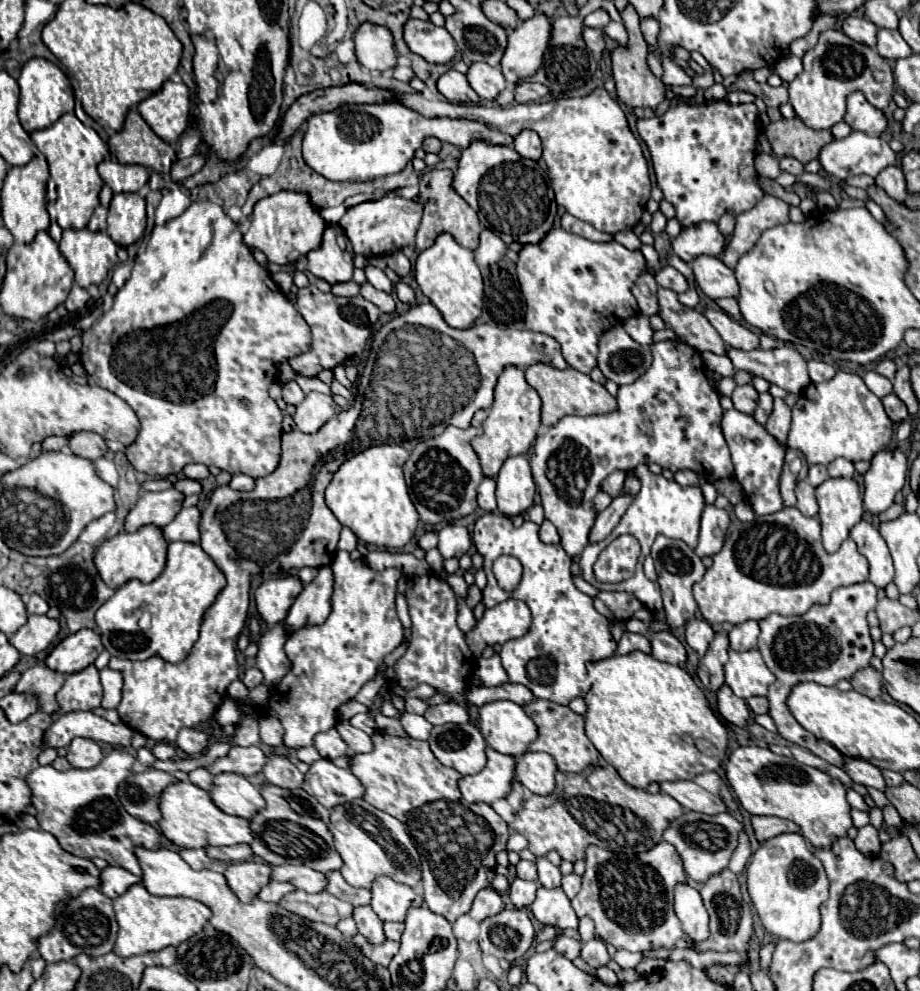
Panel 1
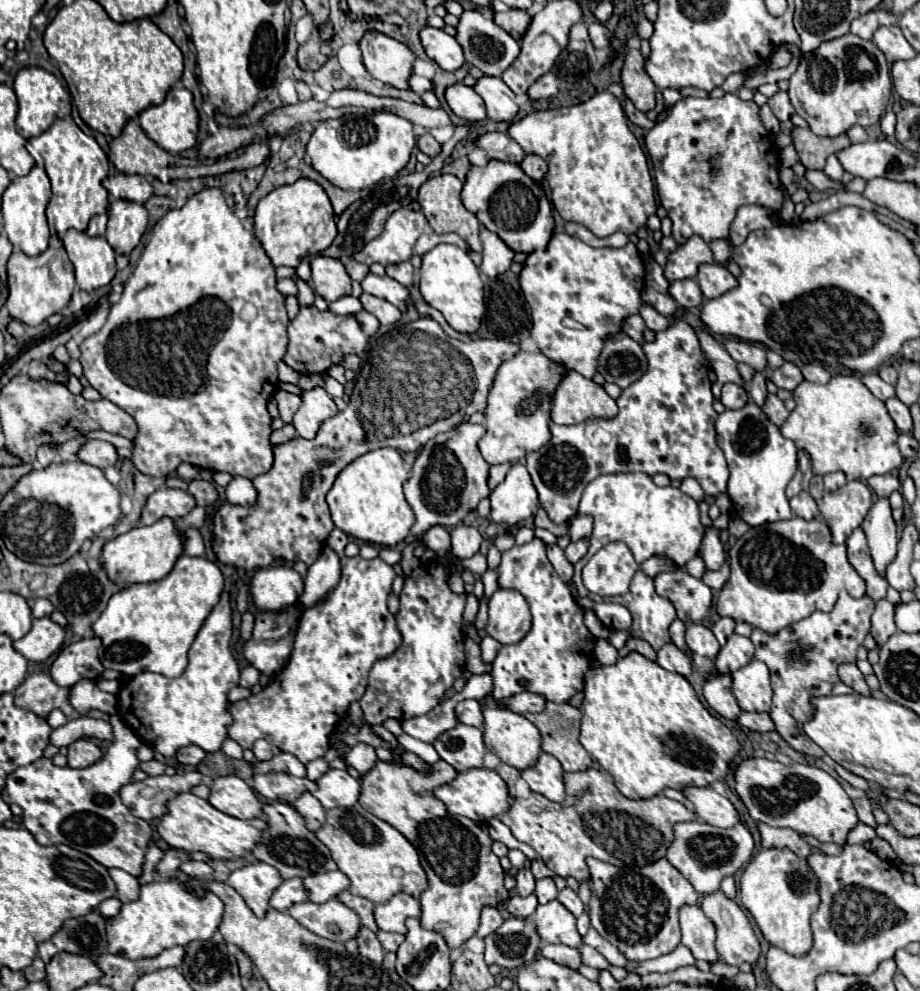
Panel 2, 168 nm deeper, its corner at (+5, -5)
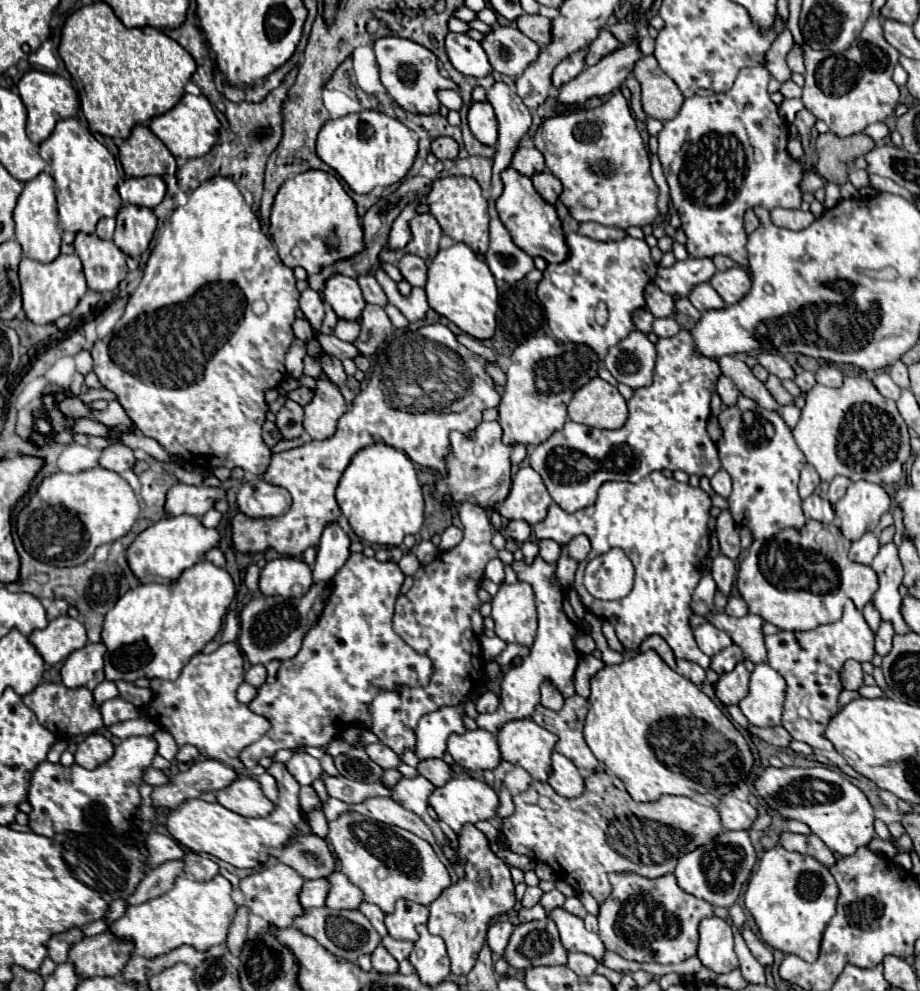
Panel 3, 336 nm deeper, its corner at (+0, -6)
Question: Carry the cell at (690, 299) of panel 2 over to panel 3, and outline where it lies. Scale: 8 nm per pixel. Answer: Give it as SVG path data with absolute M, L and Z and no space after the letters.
M705 282L705 284L697 284L691 292L689 292L689 300L691 304L699 310L699 312L705 312L705 310L717 310L717 308L723 308L725 302L719 298L719 294Z

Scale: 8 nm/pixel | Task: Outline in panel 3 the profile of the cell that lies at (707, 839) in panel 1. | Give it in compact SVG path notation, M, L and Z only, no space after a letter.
M727 830L713 838L713 842L703 844L695 848L693 852L679 858L675 868L675 878L679 886L693 894L695 898L707 900L713 906L725 906L729 908L735 904L743 884L747 882L753 866L755 866L757 854L749 836L749 830Z

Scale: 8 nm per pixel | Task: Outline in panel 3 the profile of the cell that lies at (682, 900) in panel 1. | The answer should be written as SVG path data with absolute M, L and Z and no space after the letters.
M711 916L699 924L699 946L697 958L703 966L717 974L731 972L739 966L737 954L733 950L733 932L723 918Z

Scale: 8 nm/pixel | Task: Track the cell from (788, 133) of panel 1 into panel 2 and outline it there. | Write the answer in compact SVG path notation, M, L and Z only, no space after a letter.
M796 127L792 131L792 141L796 145L798 157L804 163L806 169L824 169L826 157L832 153L838 153L846 147L850 147L848 135L838 135L838 137L820 137L814 135L810 129L800 129Z

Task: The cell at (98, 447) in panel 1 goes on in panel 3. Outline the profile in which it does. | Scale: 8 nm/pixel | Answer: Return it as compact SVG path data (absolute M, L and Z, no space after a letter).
M111 444L107 446L101 456L99 456L99 464L107 470L113 470L113 472L123 472L123 470L129 470L133 468L135 464L135 456L133 456L133 450L123 446L123 444Z

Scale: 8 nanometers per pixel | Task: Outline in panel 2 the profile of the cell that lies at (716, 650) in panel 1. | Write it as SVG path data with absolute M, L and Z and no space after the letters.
M720 617L720 619L714 623L712 631L714 631L716 639L720 641L720 645L724 645L726 639L734 633L734 625L736 625L736 621L734 621L732 617Z

